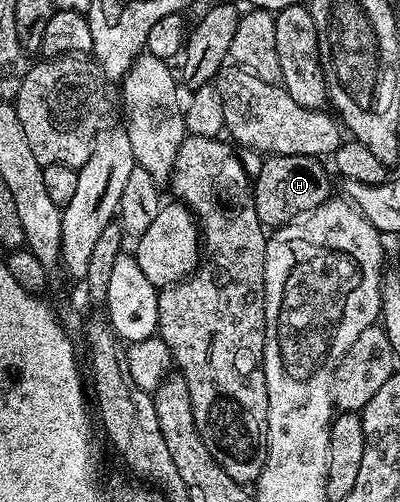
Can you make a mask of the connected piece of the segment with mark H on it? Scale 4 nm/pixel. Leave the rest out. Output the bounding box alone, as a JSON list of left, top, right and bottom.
[250,155,329,229]

